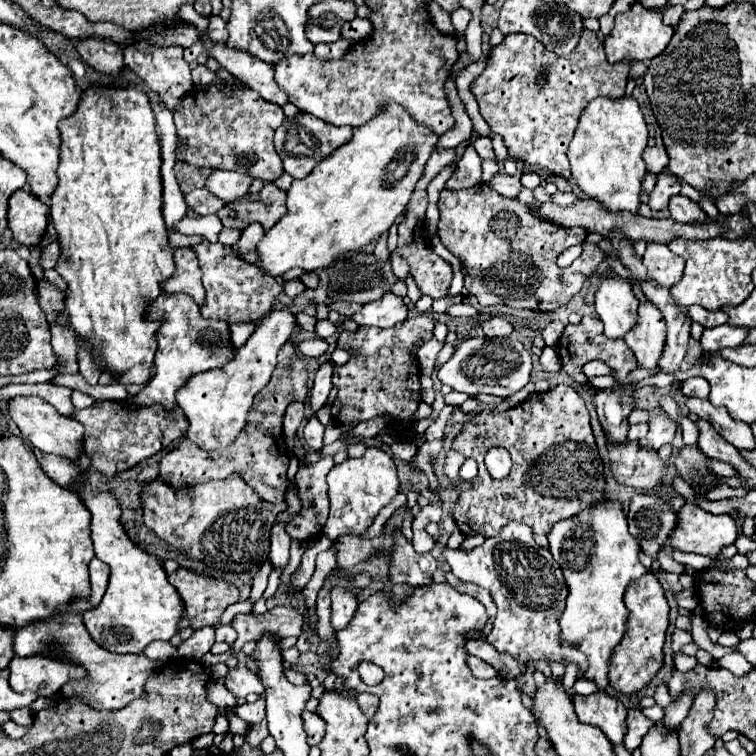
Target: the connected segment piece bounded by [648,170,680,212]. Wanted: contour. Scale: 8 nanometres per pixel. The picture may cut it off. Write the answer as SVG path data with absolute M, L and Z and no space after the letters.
M660 172L658 174L658 180L656 180L656 186L654 186L654 190L652 190L652 194L650 194L650 202L648 202L648 206L652 208L652 210L666 210L668 208L668 200L670 200L670 196L674 196L674 194L678 194L680 192L680 182L678 182L678 178L674 178L670 172Z

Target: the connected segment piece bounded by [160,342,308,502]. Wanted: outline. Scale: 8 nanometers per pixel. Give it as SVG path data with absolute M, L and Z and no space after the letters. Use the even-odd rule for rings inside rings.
M286 342L280 350L278 366L268 386L264 386L260 394L256 394L252 410L246 418L246 426L232 442L232 446L224 450L210 450L210 452L196 446L178 446L160 460L160 476L166 482L172 482L174 486L184 486L192 482L222 480L228 474L238 472L242 480L258 492L260 498L268 502L282 502L288 490L288 478L286 478L288 452L282 438L282 418L290 402L306 400L306 394L308 394L306 382L308 382L306 364L298 358L296 346L292 342Z

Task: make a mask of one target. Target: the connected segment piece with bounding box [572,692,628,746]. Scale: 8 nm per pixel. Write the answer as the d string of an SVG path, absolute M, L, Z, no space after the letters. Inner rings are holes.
M596 692L590 696L576 694L572 700L574 700L580 722L598 726L614 746L622 744L626 734L628 710L620 700L608 696L606 692Z

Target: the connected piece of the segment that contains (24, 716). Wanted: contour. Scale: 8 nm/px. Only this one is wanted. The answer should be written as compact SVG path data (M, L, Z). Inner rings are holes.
M18 708L18 710L12 712L12 720L16 724L20 724L20 726L28 726L30 728L32 722L34 722L34 714L32 714L30 708Z

